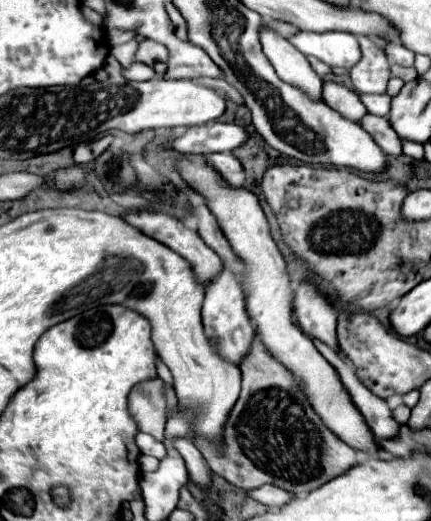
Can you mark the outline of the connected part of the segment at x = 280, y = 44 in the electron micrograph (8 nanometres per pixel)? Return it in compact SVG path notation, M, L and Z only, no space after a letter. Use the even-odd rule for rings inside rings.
M261 23L259 27L259 41L263 45L263 53L269 57L283 81L303 89L313 99L321 99L321 77L311 69L303 53L297 53L297 49L293 49L283 35L269 29L267 23Z

